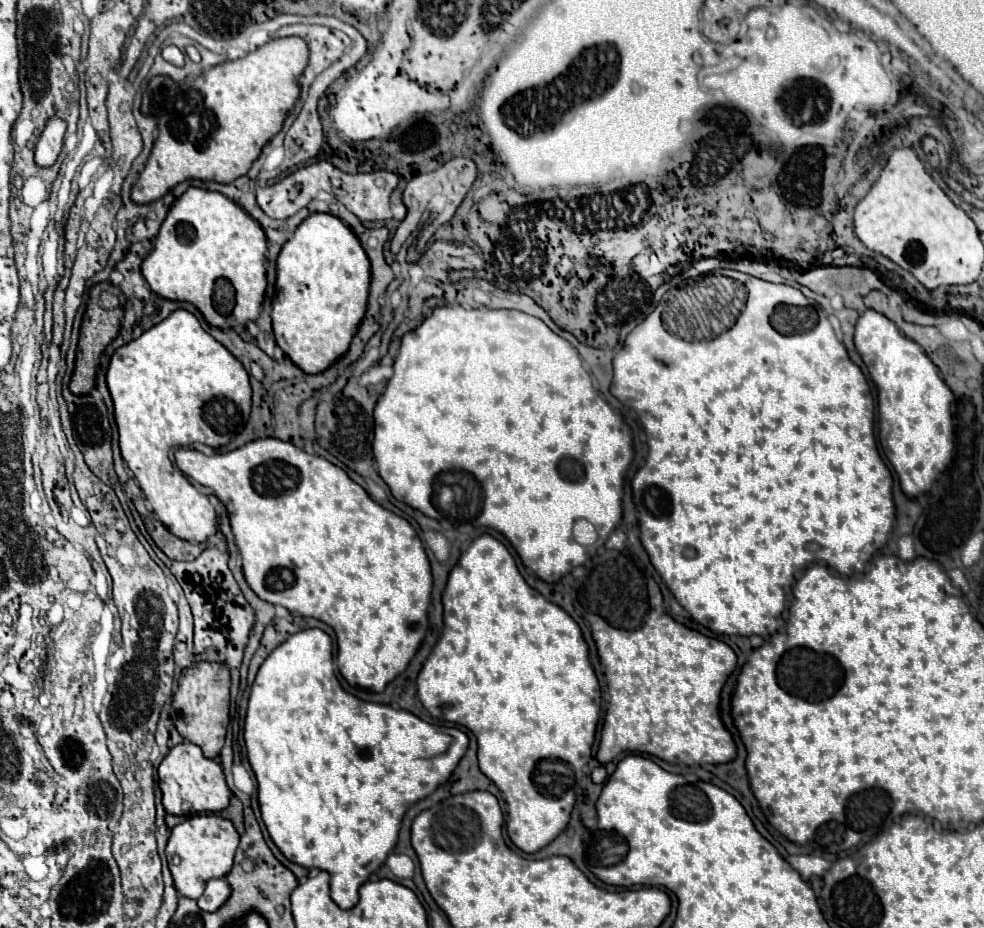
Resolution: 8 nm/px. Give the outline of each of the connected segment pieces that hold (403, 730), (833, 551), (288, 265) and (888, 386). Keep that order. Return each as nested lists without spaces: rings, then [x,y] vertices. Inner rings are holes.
[[[304,629],[304,631],[288,637],[288,641],[284,641],[284,645],[278,645],[268,655],[268,659],[262,663],[262,667],[258,669],[256,681],[252,685],[250,701],[248,701],[244,739],[246,739],[246,749],[248,749],[248,761],[252,765],[256,781],[258,781],[258,799],[260,799],[262,819],[266,823],[266,829],[268,829],[272,841],[284,853],[284,857],[290,859],[292,863],[328,871],[332,899],[340,909],[352,909],[358,903],[360,885],[368,881],[368,877],[386,861],[388,853],[394,849],[394,845],[398,841],[400,823],[402,823],[402,817],[408,811],[408,807],[412,803],[428,797],[438,785],[442,785],[450,777],[450,773],[456,769],[458,761],[462,759],[462,755],[468,749],[468,737],[460,729],[456,731],[456,749],[450,749],[454,737],[448,735],[444,727],[440,729],[438,725],[430,725],[430,723],[422,721],[420,717],[412,715],[410,711],[394,709],[390,705],[380,705],[380,703],[368,703],[368,701],[362,701],[362,699],[350,695],[348,691],[344,691],[340,687],[340,681],[336,679],[334,667],[332,667],[332,639],[322,629]]]
[[[718,269],[704,277],[694,279],[692,287],[682,287],[678,297],[676,291],[664,295],[664,321],[660,311],[650,313],[624,341],[624,347],[614,357],[614,381],[610,393],[620,399],[626,407],[632,407],[648,435],[648,459],[646,465],[632,479],[634,503],[640,517],[640,539],[650,555],[652,565],[674,593],[676,601],[706,629],[718,635],[760,635],[768,637],[782,625],[782,611],[786,607],[786,593],[794,581],[796,571],[810,563],[823,562],[840,575],[858,575],[866,563],[886,545],[888,533],[894,523],[894,499],[892,499],[892,473],[884,465],[874,439],[874,399],[870,395],[868,381],[862,369],[848,357],[842,341],[836,339],[834,329],[828,321],[828,313],[816,303],[802,295],[800,289],[790,285],[774,285],[762,279],[750,277],[750,289],[738,285],[740,281],[728,275],[730,271]],[[692,547],[698,551],[694,559],[684,557],[684,549]]]
[[[312,213],[298,225],[296,233],[284,243],[284,249],[278,257],[276,297],[272,305],[272,325],[278,347],[304,373],[322,373],[348,351],[348,345],[366,313],[368,289],[370,261],[354,231],[330,213]]]
[[[866,309],[856,323],[854,343],[870,371],[870,377],[878,387],[878,437],[882,451],[898,473],[902,491],[908,497],[916,497],[928,491],[936,477],[952,461],[955,429],[950,405],[954,401],[954,395],[950,387],[940,379],[938,367],[924,353],[924,349],[916,341],[908,339],[886,315],[874,309]]]

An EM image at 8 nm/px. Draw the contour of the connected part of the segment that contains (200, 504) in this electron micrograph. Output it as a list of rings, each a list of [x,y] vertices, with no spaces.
[[[176,309],[138,339],[116,349],[106,381],[114,401],[122,457],[154,507],[154,513],[184,541],[202,543],[218,533],[212,503],[180,469],[174,469],[168,453],[172,447],[188,447],[194,441],[220,447],[244,429],[252,397],[246,369],[224,345],[202,329],[190,311]]]

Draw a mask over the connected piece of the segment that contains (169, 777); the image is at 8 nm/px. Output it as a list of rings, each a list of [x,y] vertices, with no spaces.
[[[184,741],[168,751],[158,767],[158,779],[162,789],[162,805],[170,815],[194,815],[206,811],[222,811],[228,807],[232,791],[226,785],[220,763],[206,759],[202,749],[190,741]]]

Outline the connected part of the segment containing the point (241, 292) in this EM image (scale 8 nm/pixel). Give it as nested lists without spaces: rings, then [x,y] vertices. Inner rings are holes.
[[[190,187],[168,211],[158,235],[154,249],[142,263],[142,275],[150,289],[172,301],[188,301],[192,303],[204,319],[214,327],[238,327],[248,321],[256,321],[260,315],[260,307],[266,293],[266,249],[268,239],[252,217],[244,213],[234,201],[216,191],[206,191],[198,187]]]

